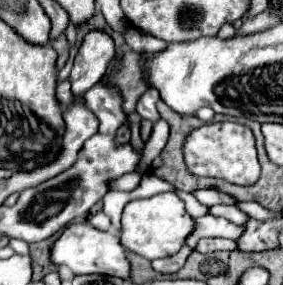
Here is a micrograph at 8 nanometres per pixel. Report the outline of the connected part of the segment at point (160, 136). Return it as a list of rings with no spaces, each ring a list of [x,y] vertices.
[[[160,119],[158,123],[154,123],[154,129],[152,129],[152,135],[150,135],[150,139],[148,139],[148,143],[146,143],[146,147],[144,147],[144,151],[142,151],[142,159],[140,159],[140,173],[144,175],[148,169],[150,169],[150,165],[152,165],[152,161],[160,155],[160,151],[164,149],[164,145],[166,145],[166,141],[168,141],[168,135],[170,135],[170,125],[164,121],[164,119]]]

